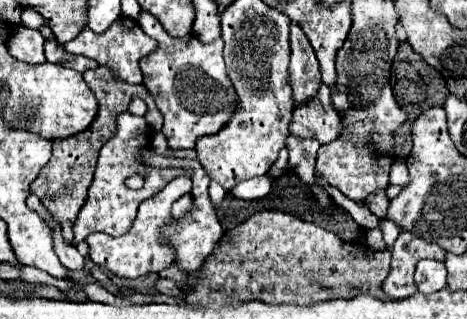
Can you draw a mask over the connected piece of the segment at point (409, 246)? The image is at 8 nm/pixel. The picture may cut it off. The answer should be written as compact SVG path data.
M400 232L390 252L392 252L392 268L388 278L382 282L382 292L392 300L408 298L418 292L414 284L414 268L420 258L444 260L444 250L440 246L424 242L410 232Z

